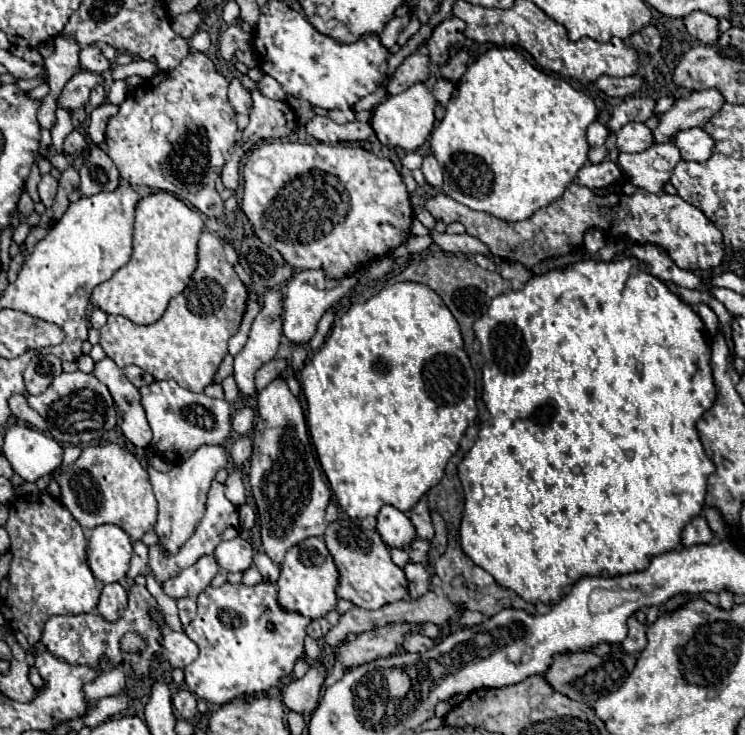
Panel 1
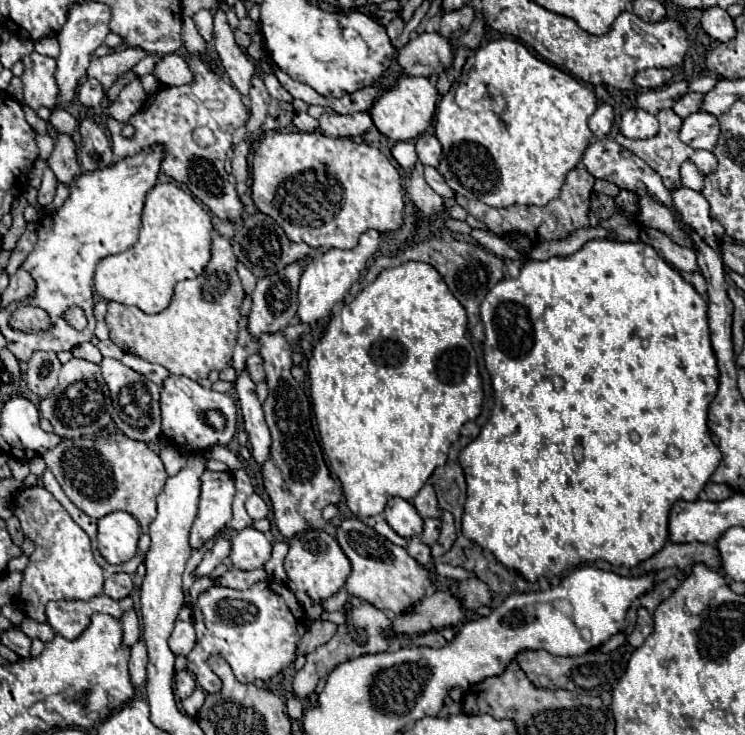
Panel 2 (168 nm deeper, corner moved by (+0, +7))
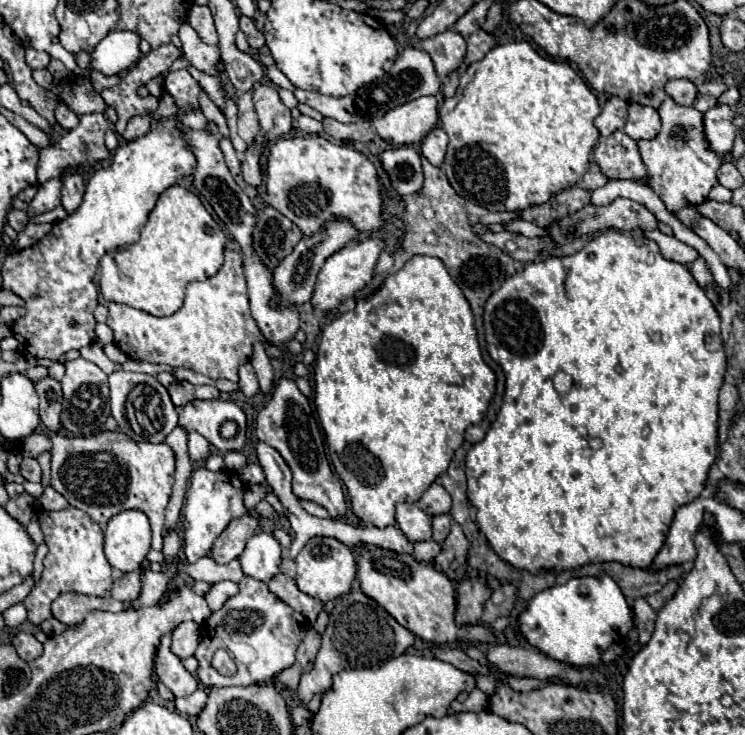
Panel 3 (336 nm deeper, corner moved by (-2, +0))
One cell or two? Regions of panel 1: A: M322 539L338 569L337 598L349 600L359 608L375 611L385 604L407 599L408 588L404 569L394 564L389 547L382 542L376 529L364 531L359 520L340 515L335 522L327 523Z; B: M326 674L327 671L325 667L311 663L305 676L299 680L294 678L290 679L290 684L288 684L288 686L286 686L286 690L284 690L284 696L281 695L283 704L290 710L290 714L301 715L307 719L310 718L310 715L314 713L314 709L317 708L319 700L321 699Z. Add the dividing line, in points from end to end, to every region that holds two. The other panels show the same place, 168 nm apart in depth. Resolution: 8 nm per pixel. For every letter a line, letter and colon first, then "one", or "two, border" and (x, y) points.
A: one
B: one

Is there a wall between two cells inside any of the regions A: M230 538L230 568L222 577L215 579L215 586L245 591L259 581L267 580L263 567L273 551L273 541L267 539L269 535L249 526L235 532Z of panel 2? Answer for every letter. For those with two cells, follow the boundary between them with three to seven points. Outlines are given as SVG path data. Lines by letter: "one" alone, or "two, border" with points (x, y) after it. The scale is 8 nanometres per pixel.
A: two, border (230, 567), (246, 570), (262, 568)

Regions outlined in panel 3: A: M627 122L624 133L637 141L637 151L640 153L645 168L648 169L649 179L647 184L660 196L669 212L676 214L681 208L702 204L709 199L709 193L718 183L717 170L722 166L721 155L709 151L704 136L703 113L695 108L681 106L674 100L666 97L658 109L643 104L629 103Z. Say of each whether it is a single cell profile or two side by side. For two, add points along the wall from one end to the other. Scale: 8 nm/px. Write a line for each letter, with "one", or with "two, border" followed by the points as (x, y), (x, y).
A: two, border (657, 109), (660, 120), (659, 132), (652, 139), (640, 139), (637, 141)

